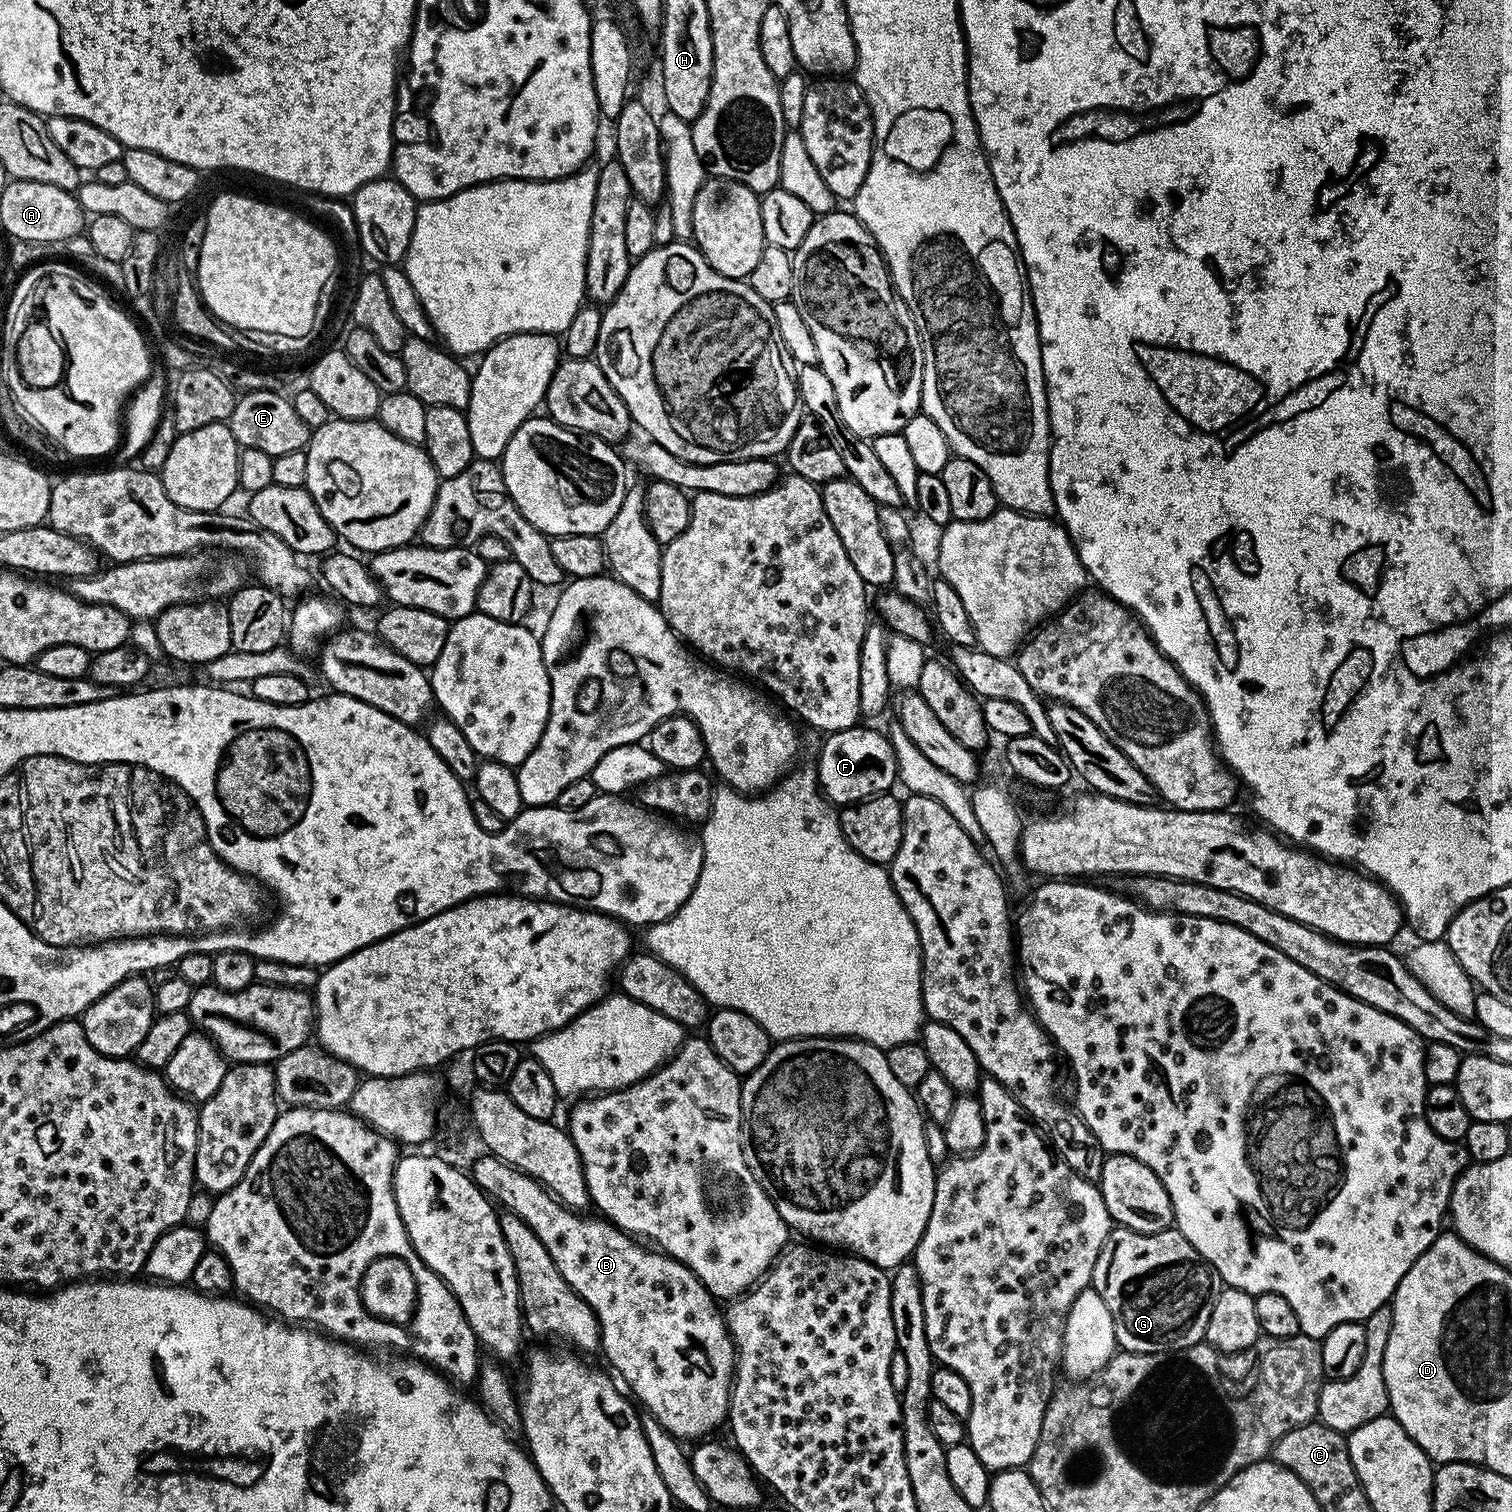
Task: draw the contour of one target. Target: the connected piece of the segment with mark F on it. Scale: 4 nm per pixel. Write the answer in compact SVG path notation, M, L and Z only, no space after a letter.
M857 726L855 728L847 728L841 732L830 732L823 737L824 745L820 748L820 757L814 763L814 771L816 773L816 781L820 783L820 790L824 793L824 799L833 806L843 806L845 804L857 804L860 800L869 800L872 796L883 796L893 791L892 787L897 787L898 784L898 769L896 766L896 746L891 739L888 740L876 728L863 728Z

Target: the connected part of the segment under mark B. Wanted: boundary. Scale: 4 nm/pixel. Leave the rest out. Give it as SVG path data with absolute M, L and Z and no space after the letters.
M481 1154L470 1164L470 1175L477 1187L487 1193L501 1209L518 1214L518 1218L522 1218L522 1222L526 1222L526 1226L530 1226L530 1230L534 1230L534 1234L538 1234L538 1238L542 1238L542 1246L546 1246L546 1250L550 1250L550 1258L554 1258L554 1266L558 1270L562 1270L562 1278L566 1278L566 1282L570 1282L570 1286L574 1286L576 1293L594 1310L594 1314L600 1323L602 1352L608 1355L609 1362L616 1367L617 1373L615 1372L615 1375L621 1381L624 1379L632 1387L633 1393L631 1392L631 1395L641 1405L644 1403L648 1407L647 1411L655 1416L656 1421L669 1434L675 1436L677 1440L681 1442L687 1442L687 1440L700 1442L711 1437L708 1435L719 1424L723 1425L728 1419L728 1403L732 1400L732 1381L736 1371L736 1346L732 1342L731 1334L728 1333L728 1322L725 1313L721 1309L720 1312L716 1309L718 1307L717 1301L706 1290L704 1283L686 1265L675 1260L673 1256L667 1256L665 1252L661 1252L655 1247L645 1246L639 1239L629 1236L628 1233L623 1232L621 1228L616 1227L607 1219L597 1218L595 1215L592 1215L592 1217L584 1216L588 1214L577 1214L573 1209L560 1203L537 1180L530 1178L525 1172L520 1172L517 1168L511 1168L505 1160L500 1160L491 1154Z

